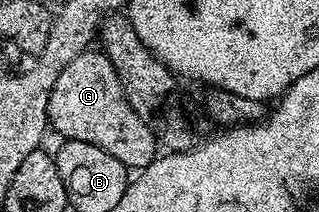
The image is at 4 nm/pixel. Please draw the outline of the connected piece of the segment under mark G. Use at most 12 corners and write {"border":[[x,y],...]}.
{"border":[[104,52],[59,72],[48,125],[150,166],[159,143]]}

